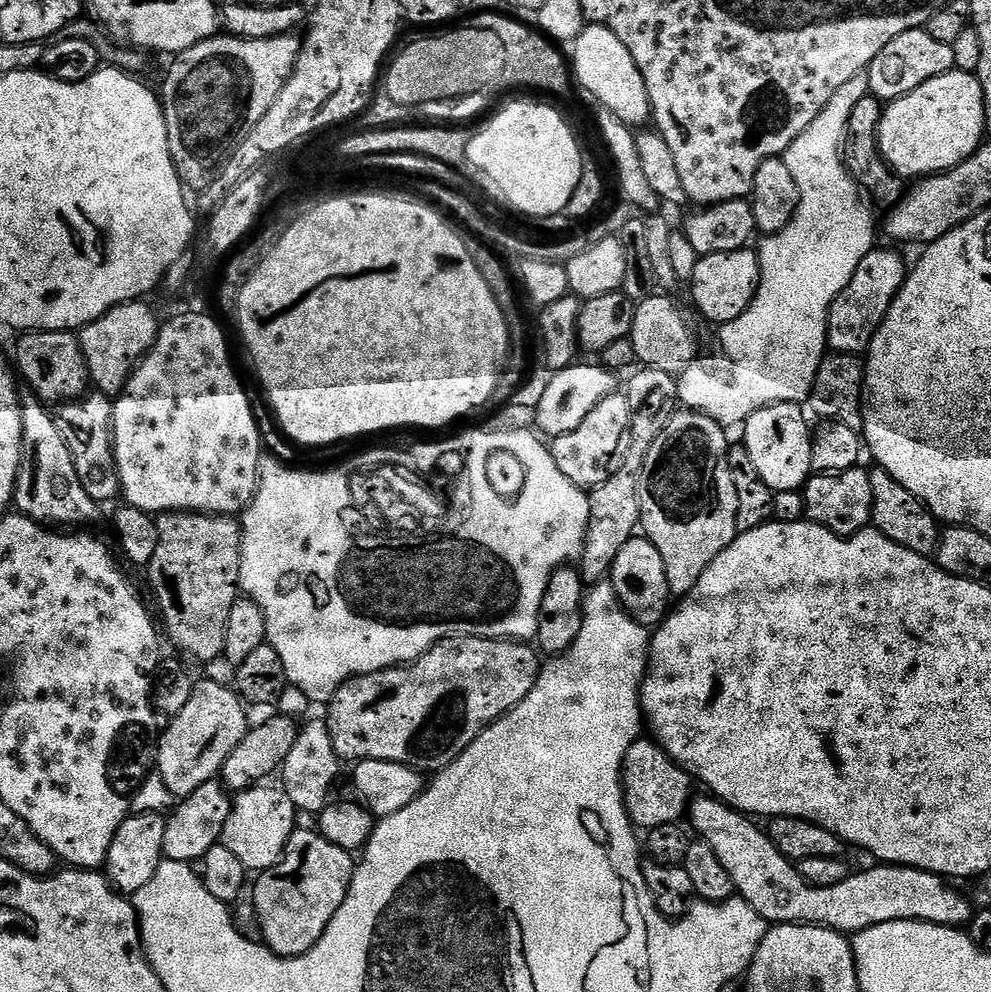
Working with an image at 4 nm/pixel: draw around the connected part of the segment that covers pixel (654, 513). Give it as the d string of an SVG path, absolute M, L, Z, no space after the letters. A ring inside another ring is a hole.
M677 410L670 418L670 422L666 422L666 430L662 430L662 434L658 434L658 438L654 438L654 446L650 446L640 471L640 528L646 539L658 550L658 554L662 554L668 591L676 598L683 598L688 595L690 590L694 590L694 586L700 575L706 570L706 566L710 566L710 562L714 562L714 558L718 558L718 554L722 554L722 550L726 550L726 546L733 544L738 535L736 527L738 522L738 486L734 486L734 474L730 474L730 462L728 461L730 439L728 440L728 436L729 433L718 422L714 422L714 418L701 412Z

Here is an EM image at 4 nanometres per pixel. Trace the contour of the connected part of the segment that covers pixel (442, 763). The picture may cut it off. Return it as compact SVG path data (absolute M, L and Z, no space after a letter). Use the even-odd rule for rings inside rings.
M450 636L447 640L440 640L423 656L410 664L397 666L394 668L383 668L380 672L371 672L365 676L357 676L344 683L336 691L334 698L327 705L326 721L329 726L330 737L333 738L334 750L337 751L341 761L359 762L361 760L389 760L395 764L405 764L407 768L415 768L421 774L435 774L443 772L461 756L470 745L472 745L480 735L500 717L506 715L511 708L517 708L534 690L534 682L538 678L542 667L542 660L537 649L531 643L519 640L487 640L486 638L474 638L473 636Z

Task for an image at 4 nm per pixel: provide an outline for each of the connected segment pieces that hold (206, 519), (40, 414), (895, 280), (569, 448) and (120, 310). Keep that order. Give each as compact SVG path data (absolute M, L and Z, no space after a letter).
M165 512L156 516L156 525L158 550L154 550L154 558L146 565L146 572L148 584L156 595L156 604L160 607L159 619L163 631L166 636L168 631L173 646L185 652L190 659L219 661L224 655L230 606L234 606L241 587L240 547L244 537L241 521L231 516L213 516L202 512Z
M32 394L23 397L22 407L24 457L20 463L20 478L16 481L15 507L20 507L17 509L23 515L45 526L88 526L96 516L98 502L90 498L90 494L82 490L82 482L78 482L78 470L74 470L70 446L66 446L62 439L55 415L46 407L45 401Z
M873 247L862 262L858 262L858 270L854 270L854 278L834 298L828 308L828 348L833 353L860 356L867 353L874 342L874 334L882 326L894 298L902 290L904 281L908 278L909 265L896 252L888 248Z
M617 390L602 398L602 402L586 414L578 430L570 430L570 434L562 434L551 441L552 457L554 462L558 462L558 470L562 470L570 482L585 490L602 486L602 482L614 478L620 469L618 457L632 431L633 411L623 391Z
M138 299L119 304L102 314L102 318L79 329L80 349L86 358L88 378L95 391L113 398L119 396L135 372L137 364L154 346L156 335L160 333L161 321L156 320L155 310L144 303L148 302Z

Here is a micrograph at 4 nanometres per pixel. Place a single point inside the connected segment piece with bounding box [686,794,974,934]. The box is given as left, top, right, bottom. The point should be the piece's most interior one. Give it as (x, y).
(772, 885)

